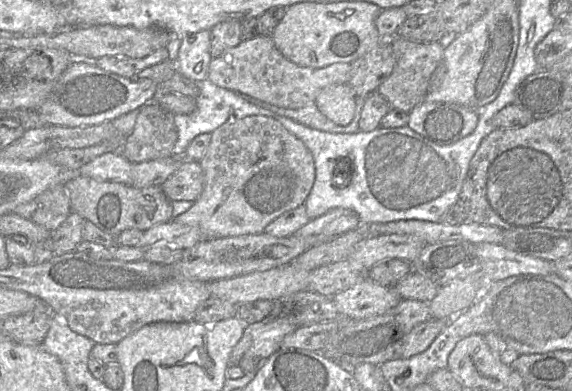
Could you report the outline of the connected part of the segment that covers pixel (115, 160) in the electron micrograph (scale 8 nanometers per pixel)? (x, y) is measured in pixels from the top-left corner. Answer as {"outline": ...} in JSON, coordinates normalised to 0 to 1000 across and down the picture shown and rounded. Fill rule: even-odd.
{"outline":[[[185,391],[147,419],[138,445],[173,463],[229,473],[231,427],[233,419],[210,391]]]}

